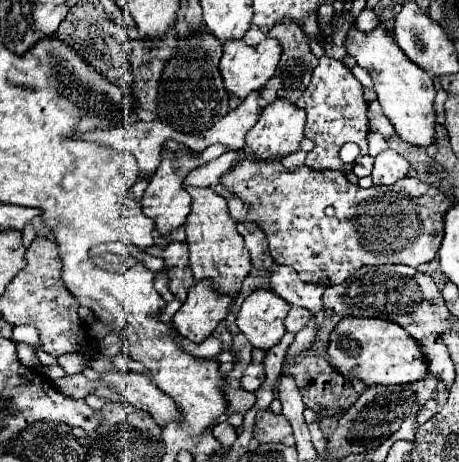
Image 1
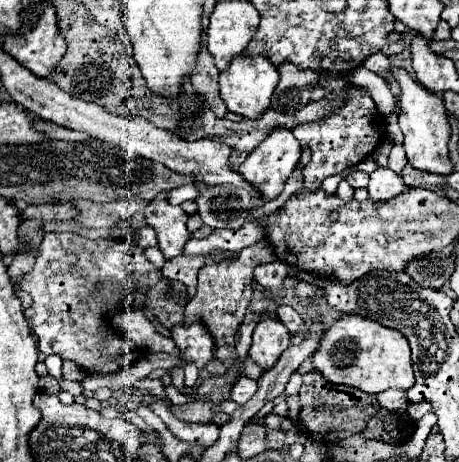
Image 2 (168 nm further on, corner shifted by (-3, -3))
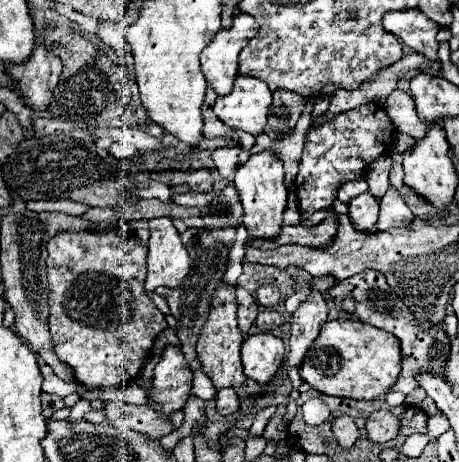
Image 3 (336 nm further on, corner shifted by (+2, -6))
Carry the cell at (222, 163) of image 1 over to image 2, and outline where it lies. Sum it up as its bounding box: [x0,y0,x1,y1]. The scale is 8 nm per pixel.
[170,183,200,205]

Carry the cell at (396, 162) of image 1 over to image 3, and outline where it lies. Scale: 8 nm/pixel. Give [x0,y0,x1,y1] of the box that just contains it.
[349,192,379,232]

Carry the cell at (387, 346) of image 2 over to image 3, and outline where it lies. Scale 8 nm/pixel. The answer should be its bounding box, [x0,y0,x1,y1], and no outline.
[301,320,401,400]

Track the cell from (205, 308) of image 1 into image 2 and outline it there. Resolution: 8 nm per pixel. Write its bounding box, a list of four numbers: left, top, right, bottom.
[172,321,214,369]

